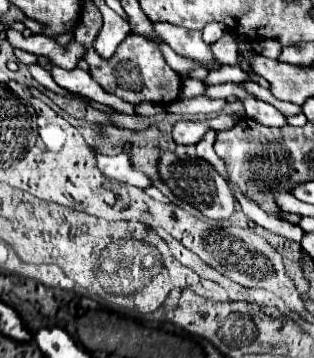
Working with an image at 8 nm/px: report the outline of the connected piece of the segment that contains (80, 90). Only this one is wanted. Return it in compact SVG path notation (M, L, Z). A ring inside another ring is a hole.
M51 66L51 76L53 76L53 80L55 80L57 86L65 88L71 94L77 94L81 98L99 102L103 106L109 106L111 110L117 110L117 112L125 112L125 114L131 114L131 116L135 114L133 104L127 104L121 98L105 92L101 86L97 86L97 82L87 72L83 72L79 68L75 68L75 70L63 70L59 66Z

